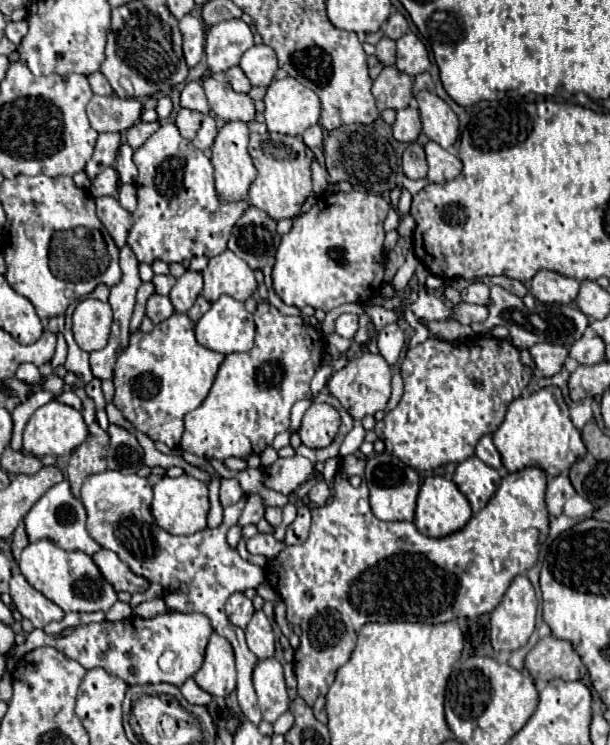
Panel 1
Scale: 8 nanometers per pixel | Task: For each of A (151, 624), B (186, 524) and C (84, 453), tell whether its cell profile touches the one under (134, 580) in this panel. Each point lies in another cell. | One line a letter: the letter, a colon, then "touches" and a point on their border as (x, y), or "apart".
A: apart
B: apart
C: apart

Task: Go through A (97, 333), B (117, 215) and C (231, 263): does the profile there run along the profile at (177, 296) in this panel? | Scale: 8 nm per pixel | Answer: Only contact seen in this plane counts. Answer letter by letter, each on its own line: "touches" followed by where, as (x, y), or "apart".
A: apart
B: apart
C: touches (203, 282)

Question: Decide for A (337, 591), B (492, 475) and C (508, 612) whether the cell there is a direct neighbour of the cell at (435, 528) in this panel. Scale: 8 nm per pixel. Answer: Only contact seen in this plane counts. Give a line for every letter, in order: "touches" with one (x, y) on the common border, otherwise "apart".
A: touches (441, 536)
B: touches (463, 494)
C: apart

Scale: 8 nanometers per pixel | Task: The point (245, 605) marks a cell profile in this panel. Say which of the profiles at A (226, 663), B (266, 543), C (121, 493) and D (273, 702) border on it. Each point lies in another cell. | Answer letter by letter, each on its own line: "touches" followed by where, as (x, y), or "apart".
A: apart
B: apart
C: touches (227, 614)
D: apart

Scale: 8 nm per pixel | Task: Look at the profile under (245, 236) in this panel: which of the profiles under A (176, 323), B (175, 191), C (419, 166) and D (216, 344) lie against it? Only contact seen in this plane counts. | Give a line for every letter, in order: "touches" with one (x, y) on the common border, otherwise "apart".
A: apart
B: touches (233, 226)
C: apart
D: apart

